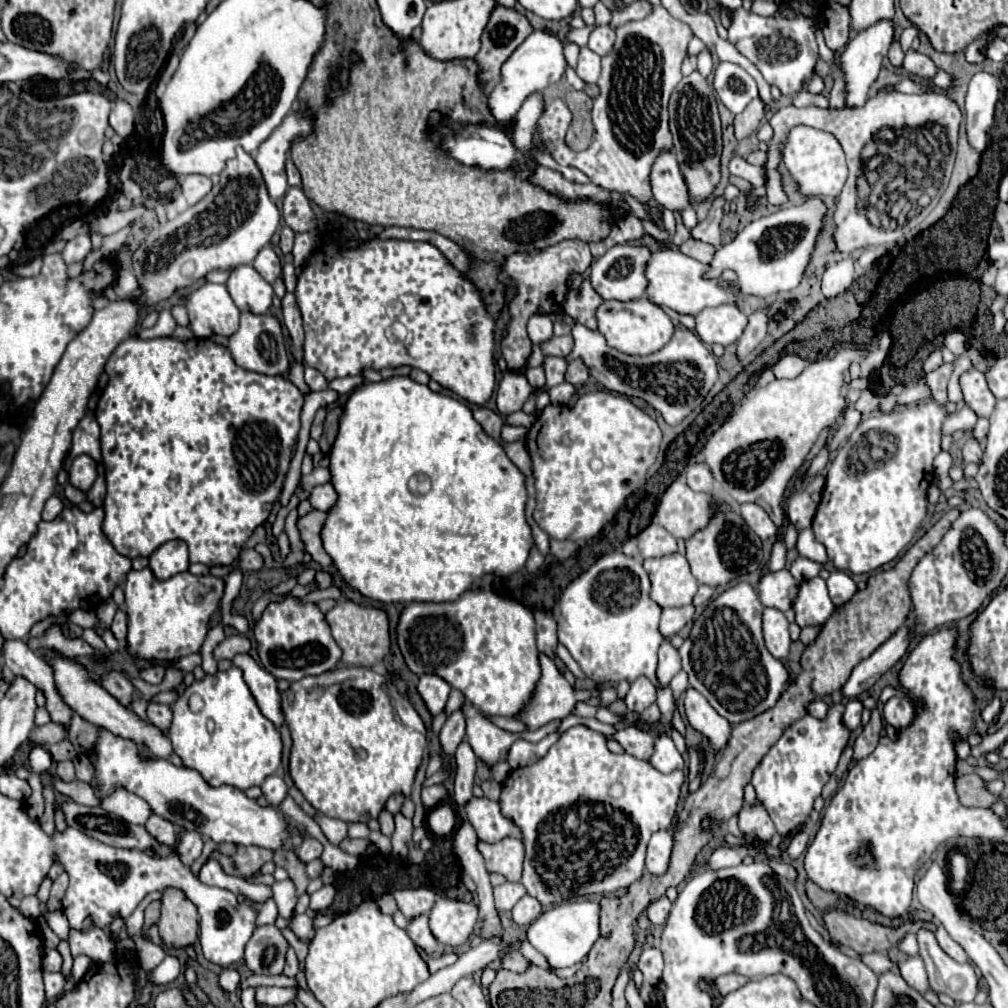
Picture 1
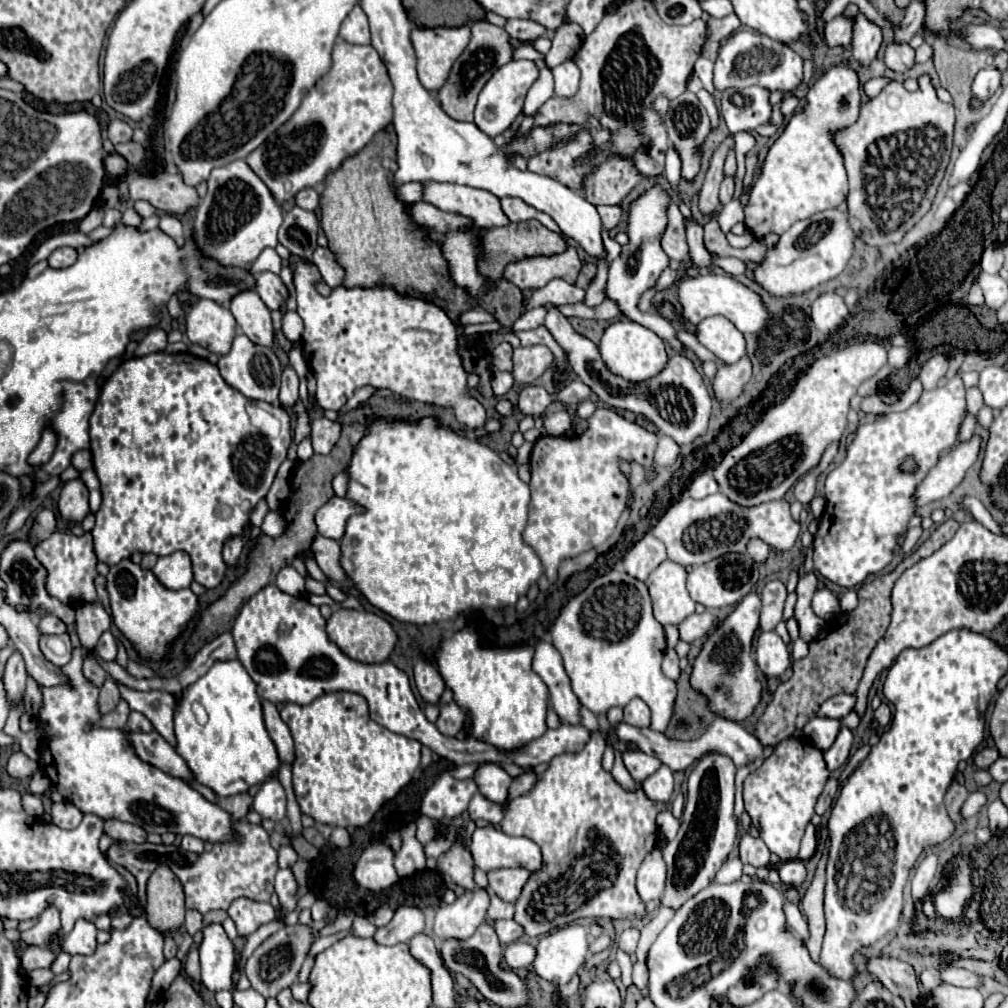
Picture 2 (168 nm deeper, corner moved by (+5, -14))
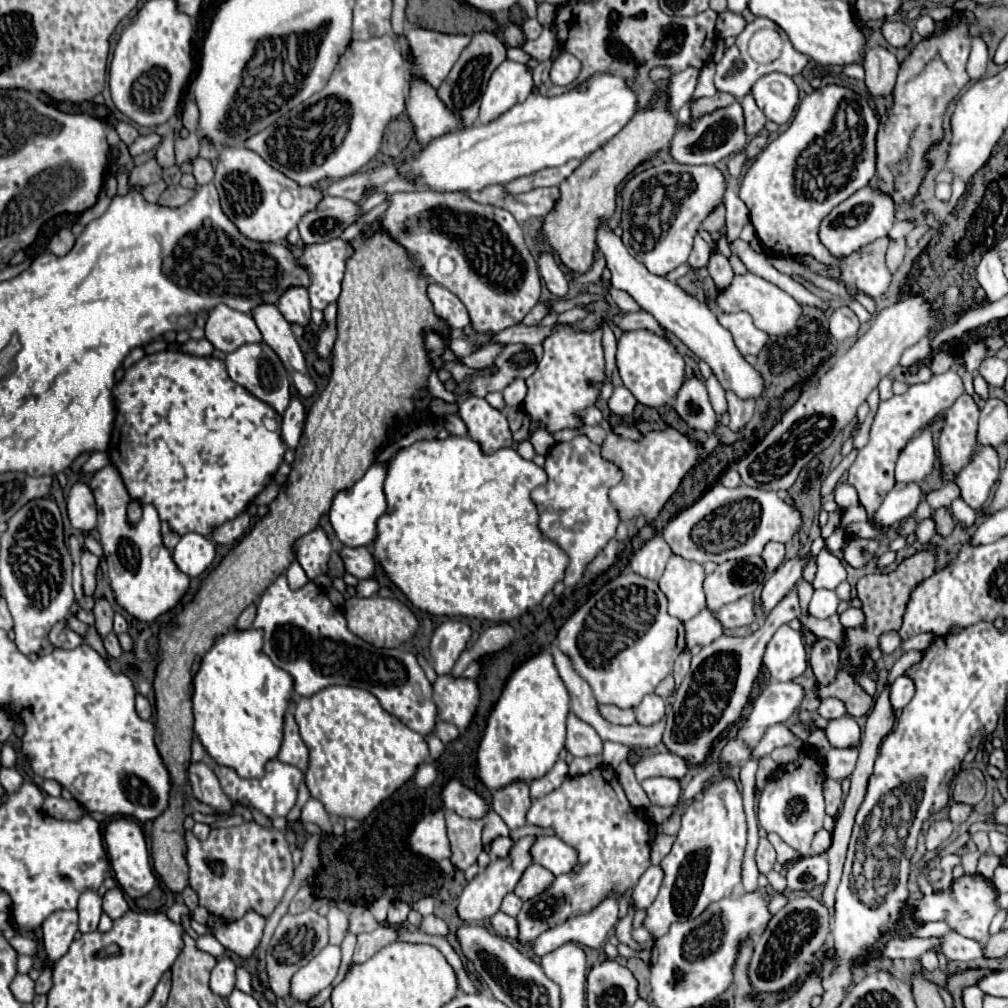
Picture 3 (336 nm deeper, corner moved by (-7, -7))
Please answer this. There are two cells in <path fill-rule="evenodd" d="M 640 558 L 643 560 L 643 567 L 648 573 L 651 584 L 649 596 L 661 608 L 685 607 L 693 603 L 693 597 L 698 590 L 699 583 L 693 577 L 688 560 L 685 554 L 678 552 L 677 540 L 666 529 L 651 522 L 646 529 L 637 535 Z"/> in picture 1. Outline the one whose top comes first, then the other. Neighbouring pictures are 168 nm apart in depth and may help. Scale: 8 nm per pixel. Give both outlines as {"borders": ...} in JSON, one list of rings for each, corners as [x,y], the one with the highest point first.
{"borders":[[[[653,521],[637,535],[637,541],[642,560],[665,557],[678,552],[674,536]]],[[[685,554],[643,560],[651,584],[649,596],[661,608],[685,607],[693,603],[699,583],[693,577]]]]}

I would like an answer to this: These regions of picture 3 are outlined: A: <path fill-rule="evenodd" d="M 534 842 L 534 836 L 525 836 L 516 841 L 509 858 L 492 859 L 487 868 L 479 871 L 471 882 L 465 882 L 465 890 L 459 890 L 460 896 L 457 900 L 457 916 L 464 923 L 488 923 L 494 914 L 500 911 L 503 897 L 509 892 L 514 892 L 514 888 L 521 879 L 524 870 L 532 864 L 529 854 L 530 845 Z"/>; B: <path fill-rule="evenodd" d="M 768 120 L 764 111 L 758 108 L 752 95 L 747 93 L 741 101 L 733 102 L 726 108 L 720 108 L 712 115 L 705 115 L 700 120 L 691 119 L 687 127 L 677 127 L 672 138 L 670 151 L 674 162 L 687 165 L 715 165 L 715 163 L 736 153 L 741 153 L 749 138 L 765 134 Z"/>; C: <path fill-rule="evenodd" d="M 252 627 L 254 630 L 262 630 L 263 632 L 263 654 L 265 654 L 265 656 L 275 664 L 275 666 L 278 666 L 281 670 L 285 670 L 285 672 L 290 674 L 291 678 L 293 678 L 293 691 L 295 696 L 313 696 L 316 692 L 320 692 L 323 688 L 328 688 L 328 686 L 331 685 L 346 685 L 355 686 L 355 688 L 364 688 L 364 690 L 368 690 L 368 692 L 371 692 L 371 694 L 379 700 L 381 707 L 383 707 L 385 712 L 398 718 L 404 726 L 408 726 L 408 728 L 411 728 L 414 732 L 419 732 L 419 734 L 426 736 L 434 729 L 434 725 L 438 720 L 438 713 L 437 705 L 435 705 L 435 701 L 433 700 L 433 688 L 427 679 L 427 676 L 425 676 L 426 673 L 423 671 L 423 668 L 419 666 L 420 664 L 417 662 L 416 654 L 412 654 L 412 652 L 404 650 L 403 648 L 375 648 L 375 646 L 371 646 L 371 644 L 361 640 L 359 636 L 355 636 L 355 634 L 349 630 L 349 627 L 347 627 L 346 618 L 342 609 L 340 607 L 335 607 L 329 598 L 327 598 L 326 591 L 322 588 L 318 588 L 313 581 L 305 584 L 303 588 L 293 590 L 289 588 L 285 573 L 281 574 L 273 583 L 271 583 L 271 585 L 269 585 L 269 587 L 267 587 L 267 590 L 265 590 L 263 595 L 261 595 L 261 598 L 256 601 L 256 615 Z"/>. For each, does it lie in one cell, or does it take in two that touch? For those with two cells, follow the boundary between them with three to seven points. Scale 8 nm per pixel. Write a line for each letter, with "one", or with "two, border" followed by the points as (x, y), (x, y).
A: one
B: two, border (740, 101), (744, 131), (749, 137)
C: one

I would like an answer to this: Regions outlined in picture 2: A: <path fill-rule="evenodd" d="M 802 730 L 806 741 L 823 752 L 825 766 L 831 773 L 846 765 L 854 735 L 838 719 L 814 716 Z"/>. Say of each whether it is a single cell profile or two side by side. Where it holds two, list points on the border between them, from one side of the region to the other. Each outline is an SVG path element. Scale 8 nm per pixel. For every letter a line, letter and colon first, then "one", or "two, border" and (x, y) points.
A: two, border (841, 725), (832, 744), (823, 752)

